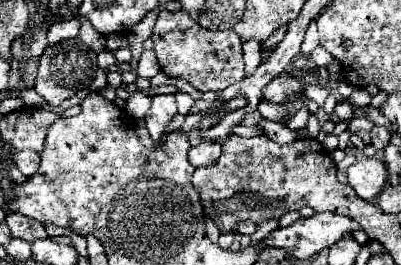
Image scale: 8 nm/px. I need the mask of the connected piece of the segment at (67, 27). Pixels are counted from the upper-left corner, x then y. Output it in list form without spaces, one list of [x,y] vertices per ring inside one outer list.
[[[77,19],[53,23],[51,29],[49,29],[49,43],[55,45],[55,43],[59,43],[59,41],[63,41],[63,39],[77,37],[77,35],[79,35],[79,27],[81,27],[81,23],[79,23]]]

